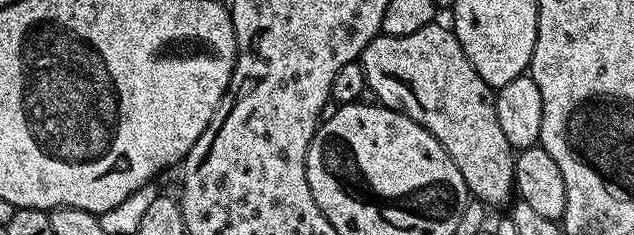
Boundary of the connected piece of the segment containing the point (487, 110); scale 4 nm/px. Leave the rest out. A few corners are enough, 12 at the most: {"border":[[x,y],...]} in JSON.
{"border":[[450,26],[378,34],[372,95],[449,153],[488,208],[515,155]]}

